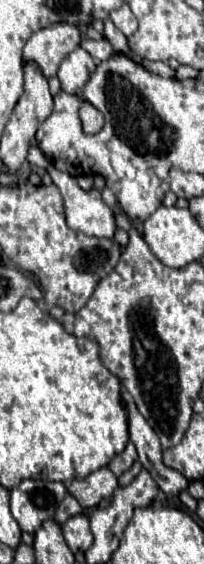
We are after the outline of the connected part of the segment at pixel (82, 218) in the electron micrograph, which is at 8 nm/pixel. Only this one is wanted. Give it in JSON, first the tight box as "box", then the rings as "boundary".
{"box":[47,165,117,239],"boundary":[[[53,165],[47,167],[47,173],[51,175],[53,183],[59,187],[63,201],[65,201],[65,215],[67,225],[73,231],[81,231],[89,237],[105,237],[113,239],[117,225],[115,215],[109,205],[103,203],[101,193],[97,189],[83,191],[75,177],[69,173],[61,173]]]}

